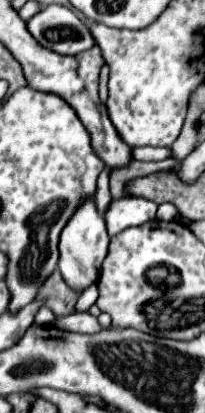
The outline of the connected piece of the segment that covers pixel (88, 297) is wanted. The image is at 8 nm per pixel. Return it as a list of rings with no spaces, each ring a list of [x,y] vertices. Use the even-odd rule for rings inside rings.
[[[96,285],[88,287],[88,289],[80,295],[80,299],[78,299],[78,303],[76,303],[76,311],[88,311],[88,307],[96,301],[96,297],[98,297],[98,287],[96,287]]]

